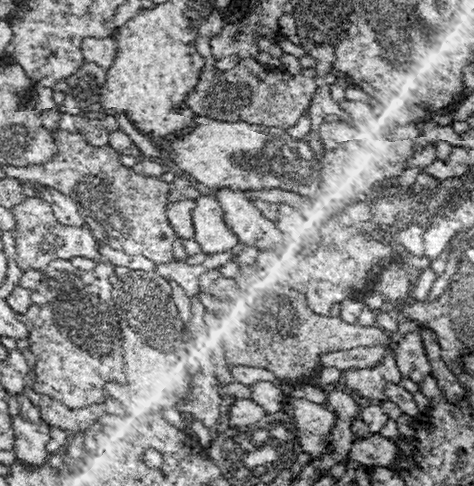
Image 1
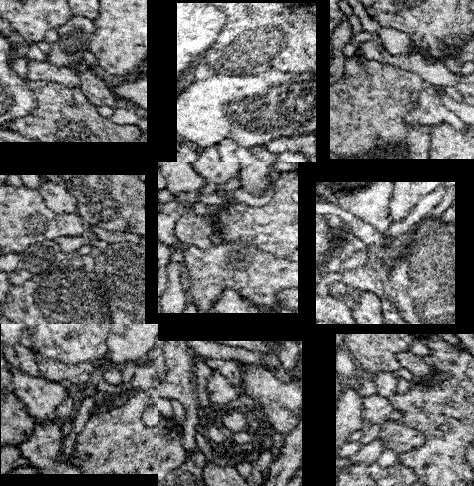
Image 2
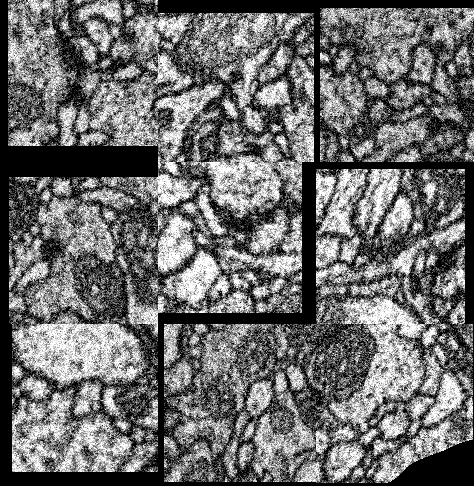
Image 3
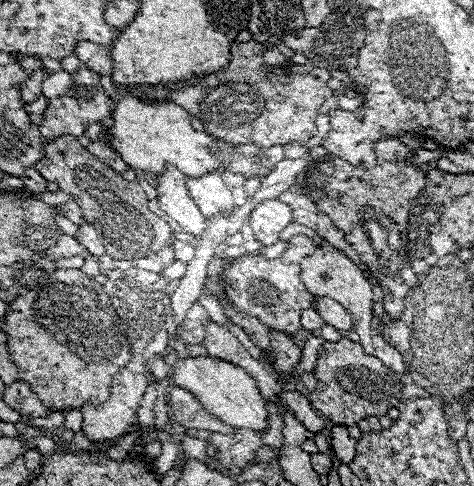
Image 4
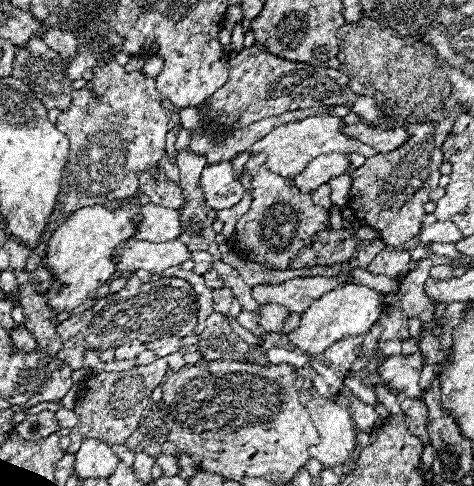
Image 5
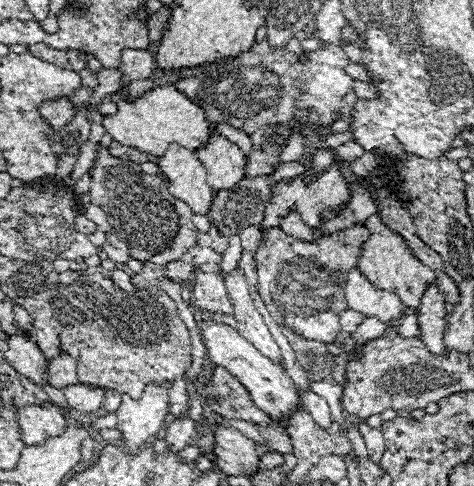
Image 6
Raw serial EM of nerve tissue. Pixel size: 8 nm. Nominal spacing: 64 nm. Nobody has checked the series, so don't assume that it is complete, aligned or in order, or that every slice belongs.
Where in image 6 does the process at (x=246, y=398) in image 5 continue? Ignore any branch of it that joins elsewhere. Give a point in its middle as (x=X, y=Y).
(x=123, y=330)

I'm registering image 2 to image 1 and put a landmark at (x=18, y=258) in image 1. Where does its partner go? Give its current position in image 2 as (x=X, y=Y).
(x=2, y=240)

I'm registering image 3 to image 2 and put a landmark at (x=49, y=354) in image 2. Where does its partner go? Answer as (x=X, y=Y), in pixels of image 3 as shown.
(x=418, y=385)

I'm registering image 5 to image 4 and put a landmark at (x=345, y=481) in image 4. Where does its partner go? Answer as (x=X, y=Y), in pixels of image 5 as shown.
(x=473, y=251)

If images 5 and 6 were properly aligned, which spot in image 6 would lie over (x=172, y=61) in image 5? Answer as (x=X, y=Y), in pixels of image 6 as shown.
(x=386, y=111)

